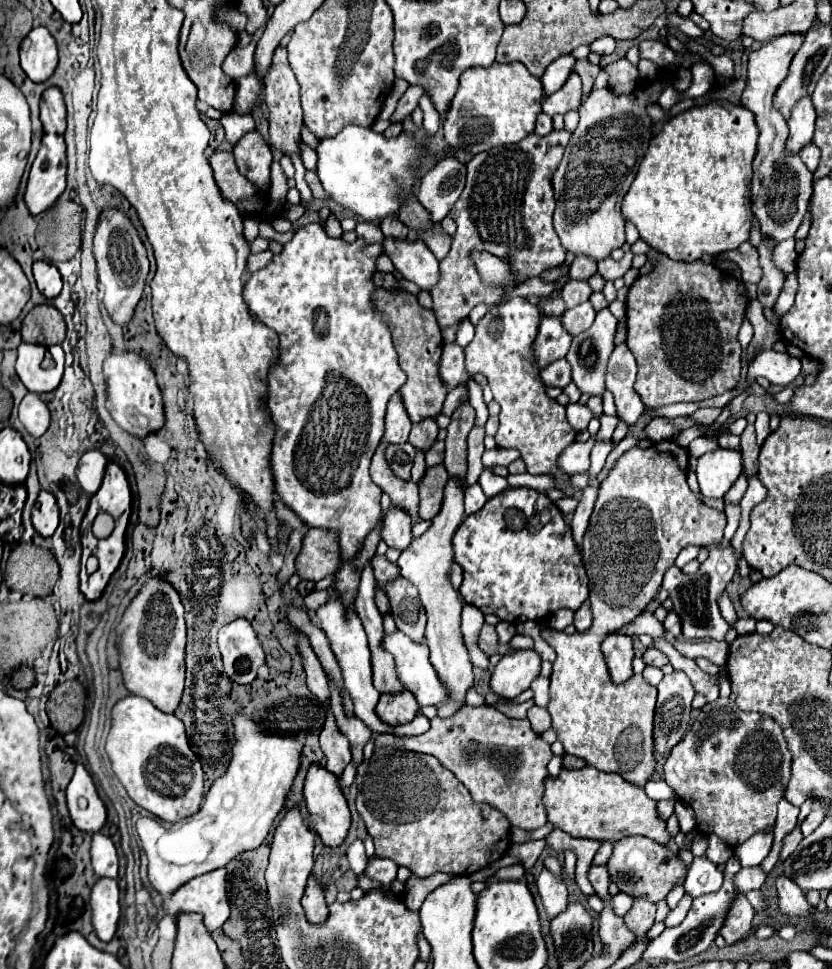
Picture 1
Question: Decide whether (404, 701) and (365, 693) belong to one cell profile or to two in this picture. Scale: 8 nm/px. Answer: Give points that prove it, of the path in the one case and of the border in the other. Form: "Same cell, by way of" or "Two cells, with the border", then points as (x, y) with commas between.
Two cells, with the border (379, 694), (376, 713), (388, 725), (396, 726), (409, 723), (420, 712)

